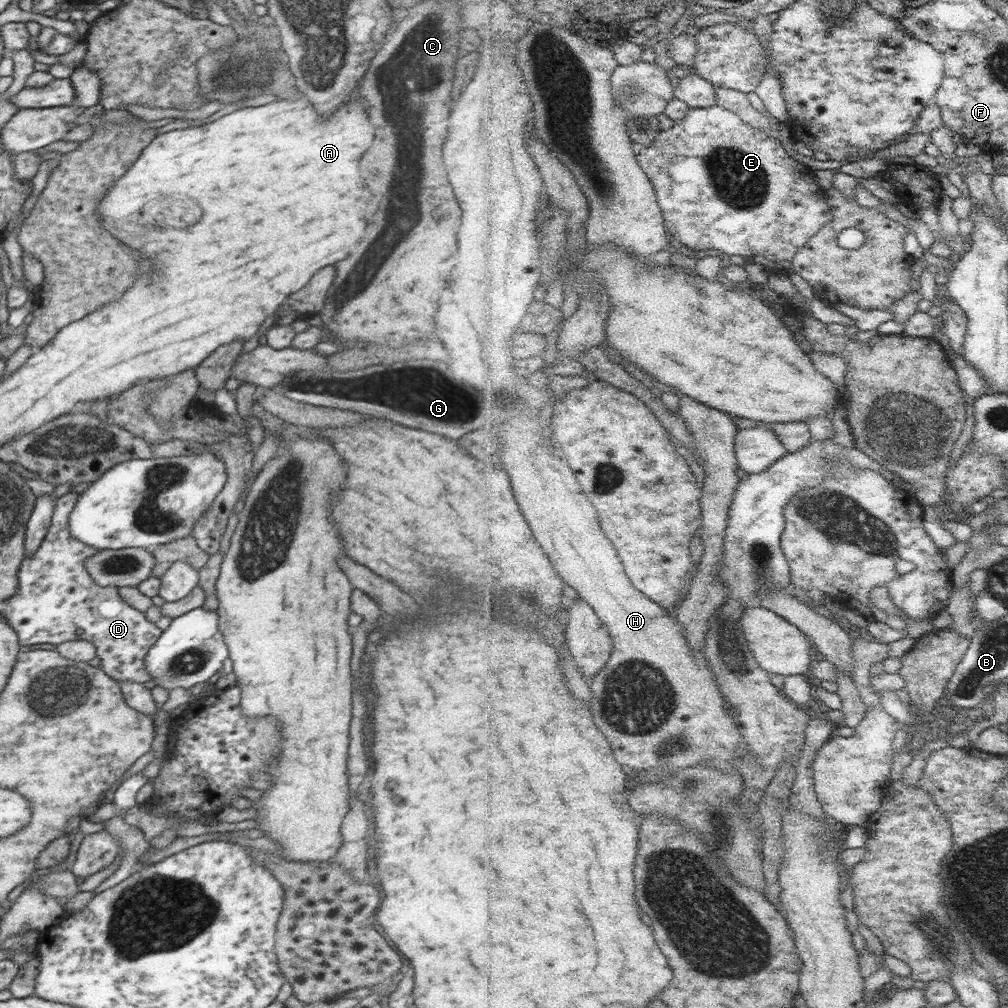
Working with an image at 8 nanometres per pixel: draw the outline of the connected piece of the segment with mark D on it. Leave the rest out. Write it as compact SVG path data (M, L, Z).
M66 493L57 498L51 525L42 539L39 549L32 556L22 559L17 579L20 586L14 598L6 600L2 617L16 631L20 646L36 644L58 645L71 640L85 640L96 648L96 656L101 660L101 669L116 682L132 681L144 683L151 680L144 665L148 650L155 644L162 630L149 622L142 613L129 606L118 593L118 587L98 586L85 567L87 558L99 550L76 540L69 531L69 516L79 499L78 493Z

